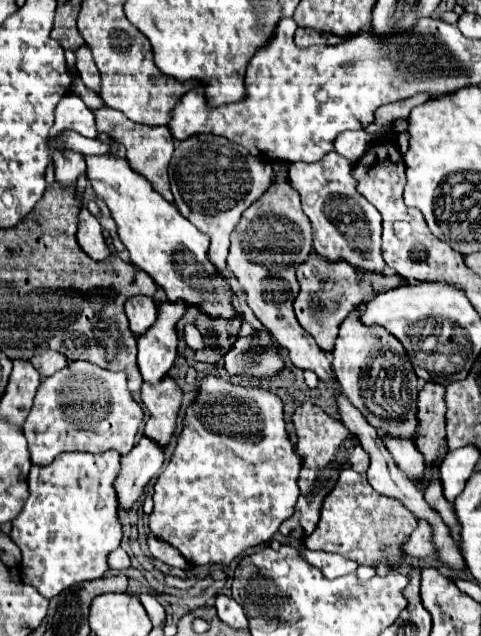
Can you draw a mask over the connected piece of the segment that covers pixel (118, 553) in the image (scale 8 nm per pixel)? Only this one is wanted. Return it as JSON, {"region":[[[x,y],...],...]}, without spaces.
{"region":[[[118,548],[118,550],[114,550],[110,556],[110,568],[114,568],[114,570],[124,570],[124,568],[128,568],[130,566],[130,558],[128,558],[128,554],[122,550],[122,548]]]}

